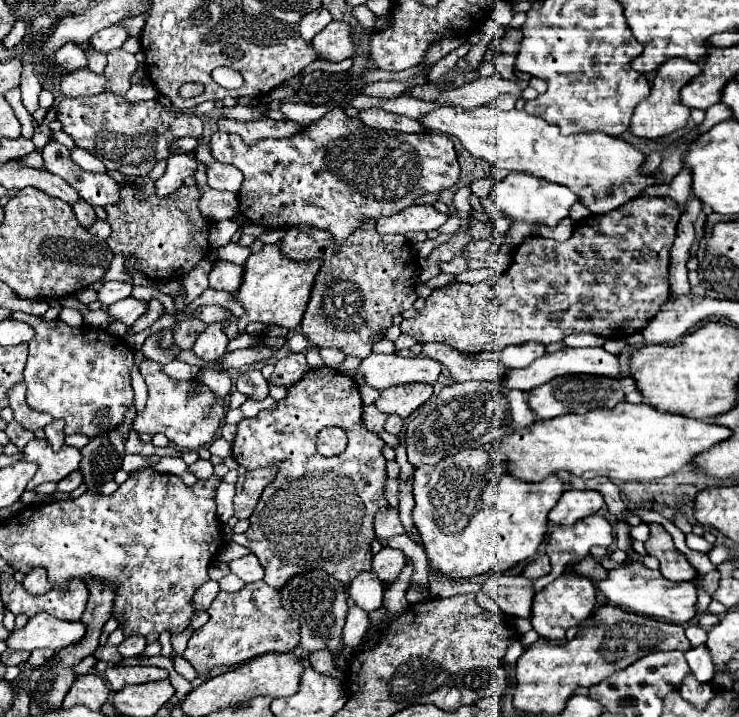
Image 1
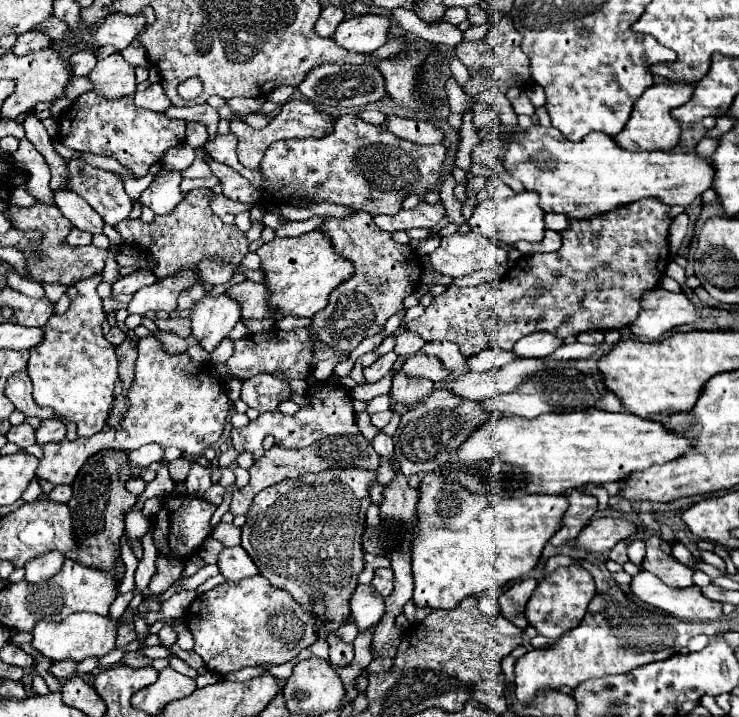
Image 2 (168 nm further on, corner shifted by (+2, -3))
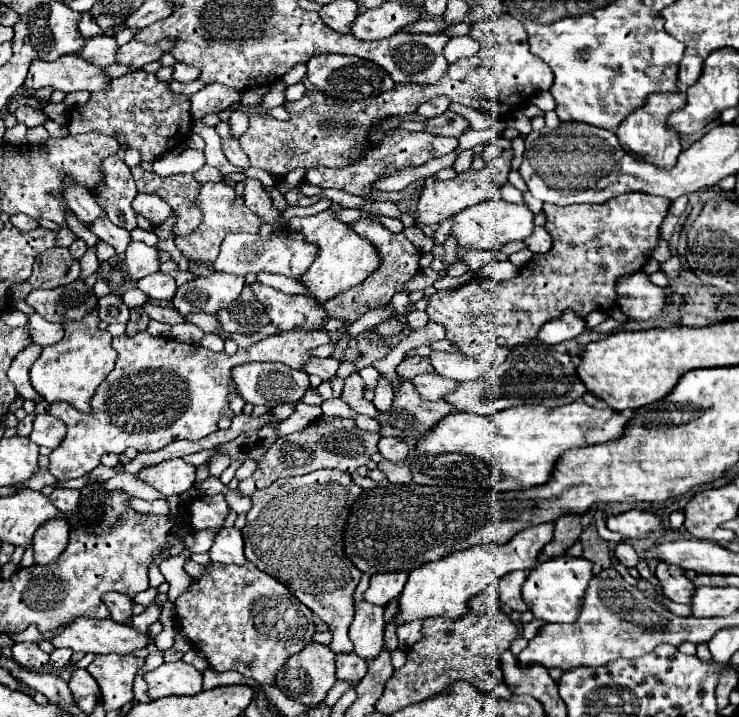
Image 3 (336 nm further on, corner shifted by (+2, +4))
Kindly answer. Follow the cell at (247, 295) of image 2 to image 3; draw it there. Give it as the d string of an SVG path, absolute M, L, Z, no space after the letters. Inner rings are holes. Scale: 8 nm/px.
M253 283L251 289L255 289L255 295L267 307L271 323L281 331L323 329L325 319L329 317L323 305L311 295L285 295L263 283Z

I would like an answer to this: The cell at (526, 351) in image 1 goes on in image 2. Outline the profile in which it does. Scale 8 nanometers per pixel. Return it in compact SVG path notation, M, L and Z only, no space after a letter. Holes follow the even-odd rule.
M535 332L531 336L523 336L523 340L519 340L513 348L513 354L517 354L519 358L543 358L553 354L563 342L555 340L555 336L551 336L549 332Z

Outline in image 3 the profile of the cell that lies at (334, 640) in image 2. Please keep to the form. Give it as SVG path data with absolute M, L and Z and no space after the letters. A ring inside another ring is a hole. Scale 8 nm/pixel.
M347 653L343 657L337 657L337 679L347 681L351 685L357 685L367 673L367 663L359 661L355 653Z

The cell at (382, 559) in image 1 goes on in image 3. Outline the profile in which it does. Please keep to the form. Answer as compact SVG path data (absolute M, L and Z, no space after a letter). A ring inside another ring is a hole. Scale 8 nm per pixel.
M383 573L371 577L371 585L365 591L365 599L373 605L385 607L389 601L397 599L403 591L403 585L407 581L407 573Z

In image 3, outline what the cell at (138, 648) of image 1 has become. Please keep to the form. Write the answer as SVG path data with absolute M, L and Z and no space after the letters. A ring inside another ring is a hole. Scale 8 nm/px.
M111 591L111 593L105 593L101 601L107 605L111 617L113 617L115 621L119 621L119 623L127 623L129 617L133 615L133 613L131 613L133 603L131 603L131 599L129 599L127 595L123 595L123 593L113 593L113 591Z

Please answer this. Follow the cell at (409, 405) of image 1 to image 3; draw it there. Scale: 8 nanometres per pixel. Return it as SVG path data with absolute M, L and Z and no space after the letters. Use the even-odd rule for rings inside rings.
M405 357L399 365L397 365L397 375L401 379L411 379L419 373L433 373L433 367L431 367L431 361L427 357Z

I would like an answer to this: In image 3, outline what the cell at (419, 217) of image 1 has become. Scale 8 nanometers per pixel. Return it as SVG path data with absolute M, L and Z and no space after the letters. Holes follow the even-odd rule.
M507 149L497 159L487 163L481 171L469 169L469 171L459 173L451 181L439 181L435 177L429 177L427 183L425 183L423 195L417 203L417 223L419 225L439 225L447 217L467 209L471 205L477 205L477 203L483 203L483 201L489 201L489 199L501 199L501 187L507 183L511 159L513 159L513 151Z

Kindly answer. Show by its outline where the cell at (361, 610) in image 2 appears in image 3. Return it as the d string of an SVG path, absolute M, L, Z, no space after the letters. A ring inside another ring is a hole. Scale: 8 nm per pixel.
M367 601L355 603L355 619L351 623L349 637L355 647L355 655L359 655L365 661L371 661L379 655L383 649L383 609L377 605L371 605Z

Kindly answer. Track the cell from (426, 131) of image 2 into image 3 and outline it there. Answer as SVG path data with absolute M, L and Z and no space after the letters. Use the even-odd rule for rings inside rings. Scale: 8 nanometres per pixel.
M445 111L443 115L425 121L425 125L427 125L425 131L435 135L447 135L447 137L461 137L469 129L469 121L453 111Z

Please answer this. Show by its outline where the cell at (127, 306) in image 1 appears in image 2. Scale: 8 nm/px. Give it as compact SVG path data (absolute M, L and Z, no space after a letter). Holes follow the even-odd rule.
M191 270L157 280L155 284L141 288L133 296L133 300L127 304L127 312L145 316L149 310L153 310L153 312L163 310L163 312L171 314L177 308L179 292L193 286L193 284L195 284L195 274L191 274Z

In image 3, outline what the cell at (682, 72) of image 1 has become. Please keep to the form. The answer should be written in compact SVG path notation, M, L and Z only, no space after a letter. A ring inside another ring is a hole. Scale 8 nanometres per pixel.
M655 93L655 97L651 97L651 101L647 101L643 109L637 109L635 113L631 113L631 117L623 121L623 125L615 131L619 137L619 143L633 157L641 161L649 161L659 169L671 169L677 163L677 157L681 153L681 143L679 143L679 135L673 129L669 129L667 117L671 111L677 111L683 107L685 107L683 93Z

